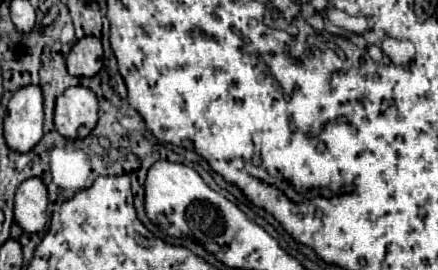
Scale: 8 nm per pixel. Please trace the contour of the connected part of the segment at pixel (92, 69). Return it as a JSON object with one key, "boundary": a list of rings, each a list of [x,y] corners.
{"boundary":[[[83,36],[81,40],[77,40],[67,56],[67,70],[73,76],[95,76],[101,70],[101,56],[103,56],[103,48],[101,48],[101,40],[95,36]]]}

